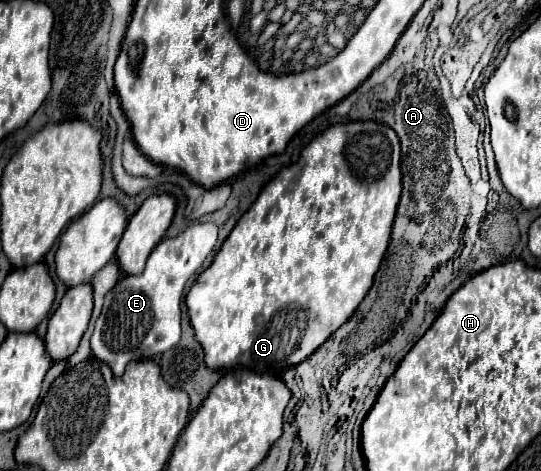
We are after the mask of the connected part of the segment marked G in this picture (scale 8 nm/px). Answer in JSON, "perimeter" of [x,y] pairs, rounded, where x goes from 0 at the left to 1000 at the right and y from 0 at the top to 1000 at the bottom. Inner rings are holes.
{"perimeter":[[[652,257],[638,265],[616,265],[586,287],[560,321],[553,342],[516,363],[508,380],[501,380],[490,401],[479,410],[475,427],[464,435],[464,444],[442,465],[442,473],[431,482],[416,516],[409,520],[405,537],[397,541],[394,558],[383,575],[375,575],[353,618],[342,631],[353,690],[360,699],[360,715],[379,741],[379,771],[394,783],[423,783],[434,775],[453,775],[471,783],[475,792],[501,792],[516,796],[523,783],[542,779],[567,762],[579,745],[586,745],[664,652],[671,631],[689,605],[689,588],[708,554],[708,541],[715,533],[719,507],[723,507],[723,478],[730,461],[730,444],[741,414],[741,325],[738,325],[738,291],[734,282],[708,261],[697,257]]]}

